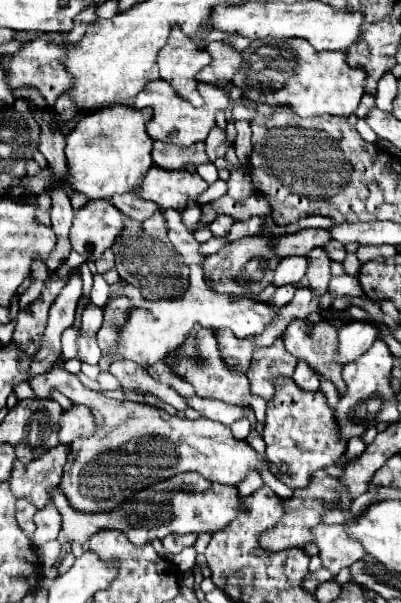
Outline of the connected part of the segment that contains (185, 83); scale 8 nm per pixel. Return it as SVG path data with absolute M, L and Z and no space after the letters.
M173 27L167 45L159 51L157 63L161 79L169 81L181 97L191 101L191 105L203 105L203 97L197 91L199 81L195 75L211 63L211 55L201 45L183 35L179 27Z

